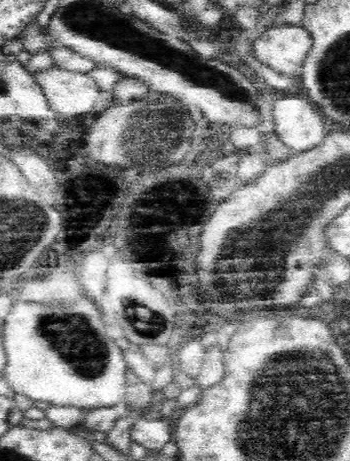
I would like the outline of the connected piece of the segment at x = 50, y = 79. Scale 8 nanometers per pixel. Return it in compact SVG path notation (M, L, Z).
M51 68L33 74L51 108L66 115L93 114L100 89L89 72Z

